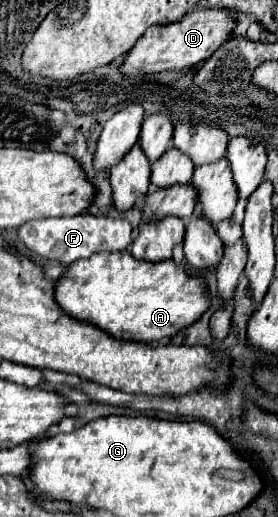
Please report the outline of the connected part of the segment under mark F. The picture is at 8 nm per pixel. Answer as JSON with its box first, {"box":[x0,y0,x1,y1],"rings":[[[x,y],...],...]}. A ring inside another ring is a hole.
{"box":[19,215,133,265],"rings":[[[75,215],[75,217],[59,217],[59,219],[41,219],[41,221],[29,221],[23,227],[19,227],[19,239],[25,243],[25,247],[43,257],[43,259],[55,259],[59,263],[71,265],[77,259],[91,257],[99,251],[123,251],[133,243],[133,227],[127,219],[109,219],[109,217],[95,217],[95,215]]]}

